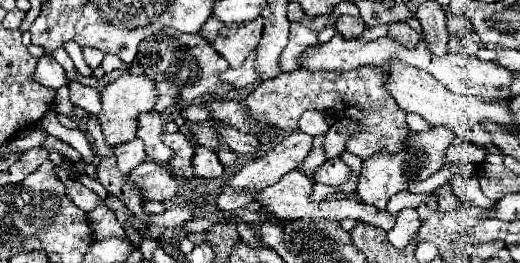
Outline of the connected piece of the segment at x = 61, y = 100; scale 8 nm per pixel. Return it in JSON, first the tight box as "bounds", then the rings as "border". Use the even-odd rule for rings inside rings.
{"bounds":[52,87,72,117],"border":[[[60,87],[56,89],[56,97],[54,97],[54,103],[52,103],[52,109],[56,113],[64,113],[66,117],[72,117],[72,101],[68,97],[68,87]]]}

